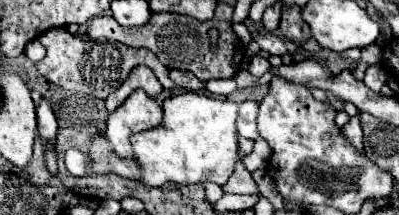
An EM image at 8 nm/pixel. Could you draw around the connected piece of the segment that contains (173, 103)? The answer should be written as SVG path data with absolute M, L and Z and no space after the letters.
M184 92L178 96L166 98L162 102L162 110L164 110L164 120L162 120L162 126L158 126L158 130L146 130L130 138L134 146L134 160L142 164L140 182L146 182L150 186L162 186L166 182L176 182L176 184L216 182L218 186L224 186L234 172L234 164L240 160L238 130L236 130L238 104L228 98L212 98L206 94Z

